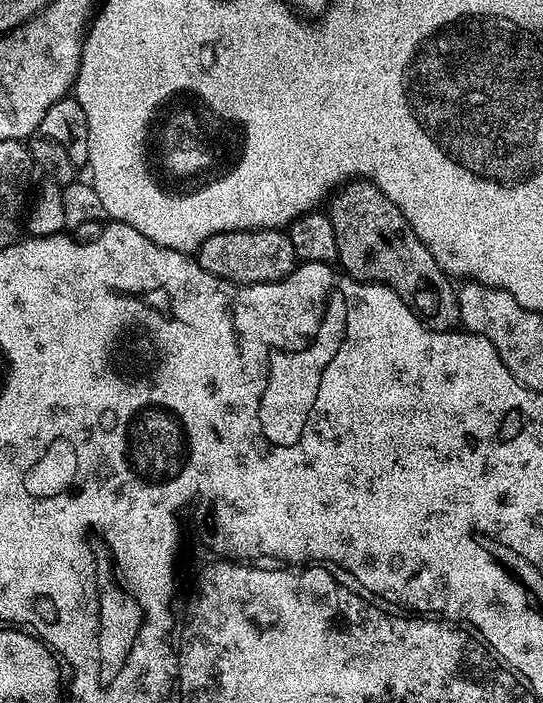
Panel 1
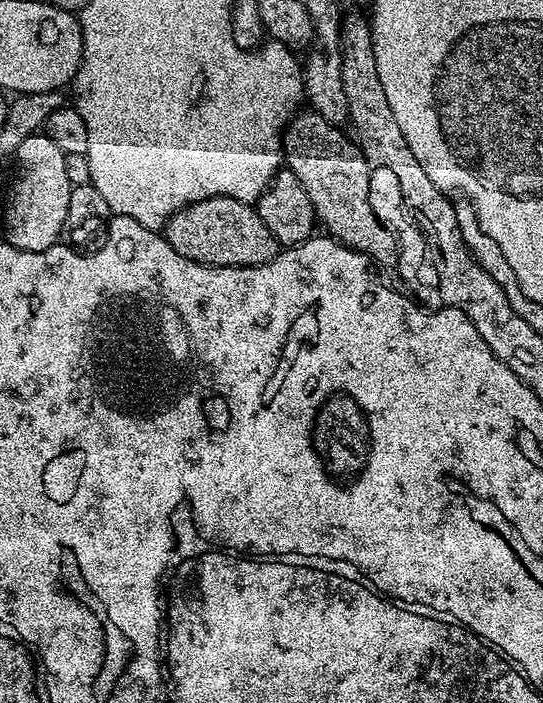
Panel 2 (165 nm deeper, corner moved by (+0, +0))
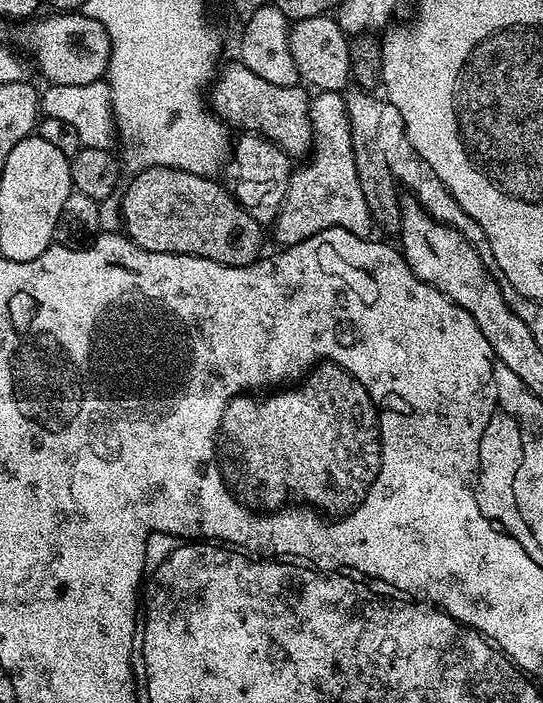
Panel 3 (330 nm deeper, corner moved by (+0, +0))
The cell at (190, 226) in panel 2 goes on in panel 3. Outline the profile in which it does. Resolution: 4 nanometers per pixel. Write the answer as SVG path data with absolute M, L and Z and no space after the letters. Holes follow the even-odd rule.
M145 168L131 177L132 185L122 195L122 228L129 240L151 252L169 252L183 256L206 258L226 266L246 266L261 259L262 226L237 202L216 178L180 172L176 168Z

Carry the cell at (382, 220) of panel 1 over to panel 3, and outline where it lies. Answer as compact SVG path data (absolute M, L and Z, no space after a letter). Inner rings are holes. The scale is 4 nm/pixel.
M239 62L226 64L219 69L218 75L210 85L210 107L213 113L225 125L233 129L241 128L241 133L266 137L271 144L280 147L289 158L304 155L307 157L314 148L312 101L309 93L299 83L294 86L274 86L274 82L258 78L254 70Z

